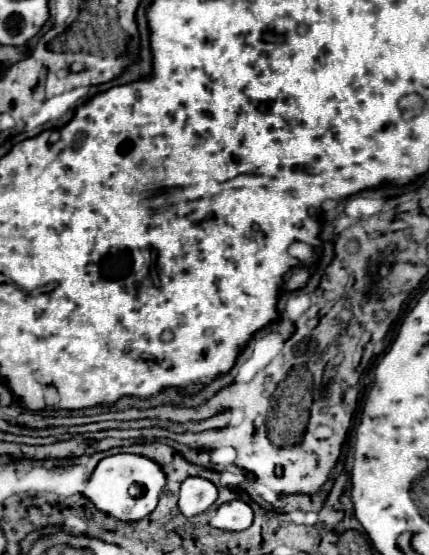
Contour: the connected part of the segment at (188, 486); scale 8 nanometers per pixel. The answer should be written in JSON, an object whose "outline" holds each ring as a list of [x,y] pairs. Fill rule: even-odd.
{"outline":[[[188,477],[180,487],[178,509],[186,517],[194,517],[204,513],[218,497],[218,489],[212,481],[202,477]]]}

